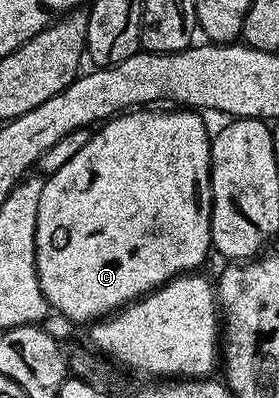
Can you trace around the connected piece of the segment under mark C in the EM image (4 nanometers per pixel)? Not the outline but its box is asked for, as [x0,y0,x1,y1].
[36,108,212,323]

